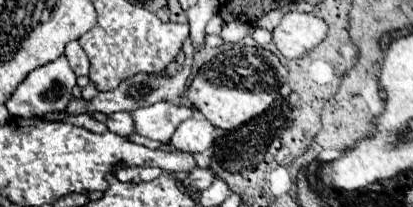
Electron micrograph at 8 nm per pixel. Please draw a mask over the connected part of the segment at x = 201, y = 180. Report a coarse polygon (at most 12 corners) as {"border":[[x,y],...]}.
{"border":[[192,169],[182,181],[184,187],[202,191],[212,183],[210,169]]}

